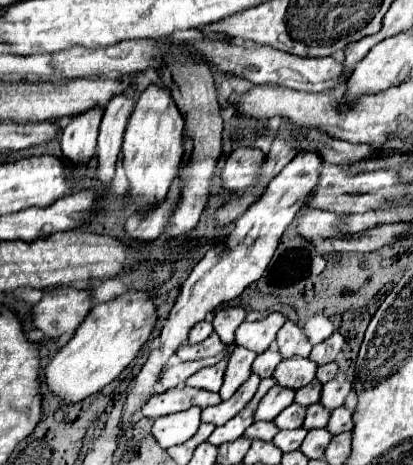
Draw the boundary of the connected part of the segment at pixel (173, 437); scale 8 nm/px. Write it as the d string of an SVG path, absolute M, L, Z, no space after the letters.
M191 406L185 412L157 418L151 432L161 448L171 448L175 444L183 444L185 440L189 440L197 432L199 424L201 424L201 408Z

